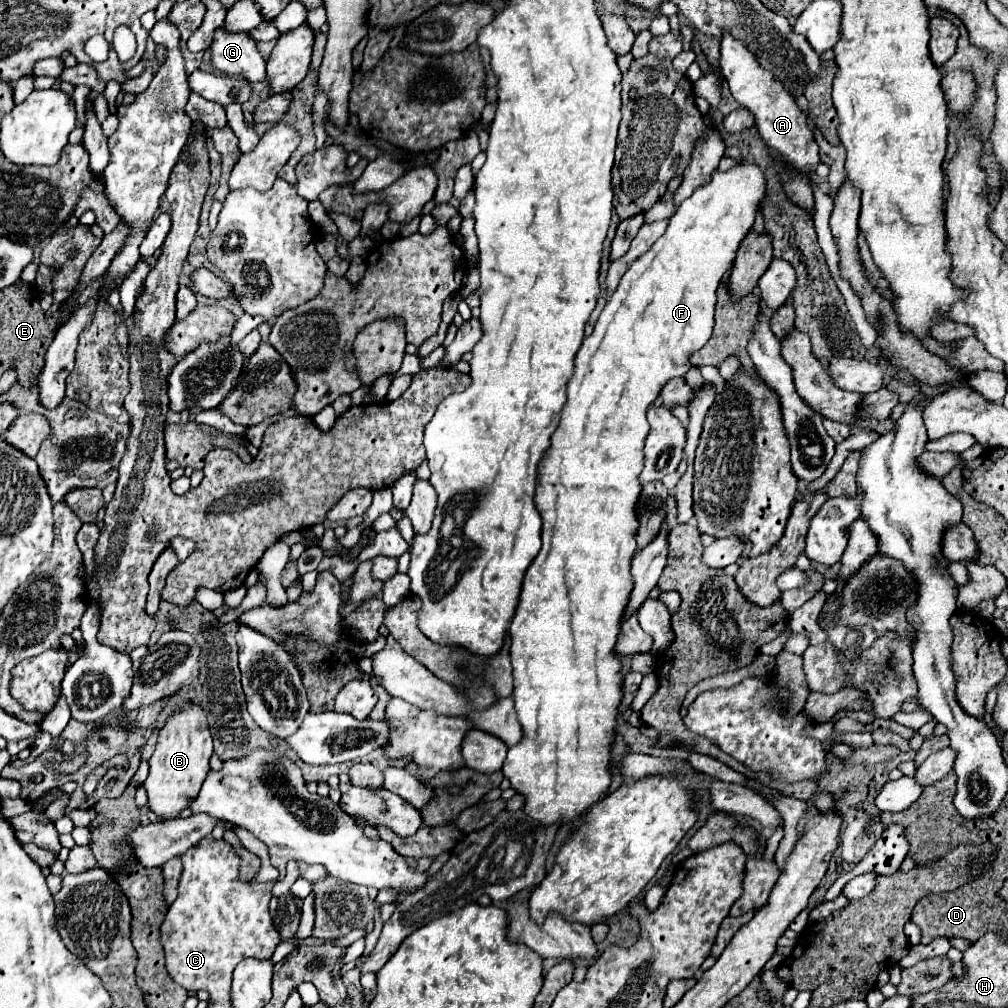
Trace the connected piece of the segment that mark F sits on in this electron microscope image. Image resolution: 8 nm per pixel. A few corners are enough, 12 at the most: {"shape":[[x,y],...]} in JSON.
{"shape":[[716,170],[576,354],[510,624],[524,812],[610,786],[646,410],[764,198]]}

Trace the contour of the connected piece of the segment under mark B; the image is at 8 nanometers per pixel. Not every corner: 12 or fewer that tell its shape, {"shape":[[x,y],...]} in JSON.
{"shape":[[184,702],[158,730],[148,806],[176,818],[210,770],[206,714]]}

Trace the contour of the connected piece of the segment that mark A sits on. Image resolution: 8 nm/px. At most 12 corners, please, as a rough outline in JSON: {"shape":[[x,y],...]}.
{"shape":[[728,32],[720,68],[762,142],[794,170],[820,162],[806,114]]}

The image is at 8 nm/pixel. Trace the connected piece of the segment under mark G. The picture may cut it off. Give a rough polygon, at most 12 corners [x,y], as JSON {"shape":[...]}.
{"shape":[[214,30],[212,66],[258,82],[266,74],[250,32]]}

